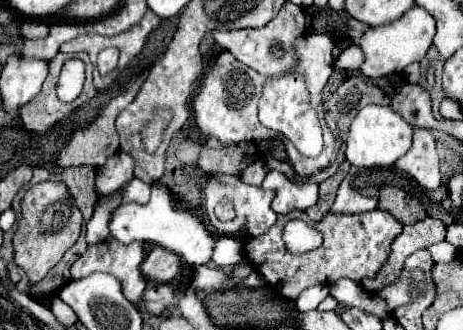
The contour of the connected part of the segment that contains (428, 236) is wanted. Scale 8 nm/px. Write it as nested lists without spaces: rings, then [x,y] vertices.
[[[430,216],[416,224],[404,226],[402,234],[398,234],[396,240],[392,242],[392,252],[390,252],[386,264],[382,266],[382,270],[370,280],[362,280],[362,286],[366,286],[372,292],[378,288],[384,288],[386,284],[392,284],[394,280],[398,280],[404,260],[412,252],[438,244],[444,240],[444,236],[446,236],[446,226],[440,220],[430,218]]]

